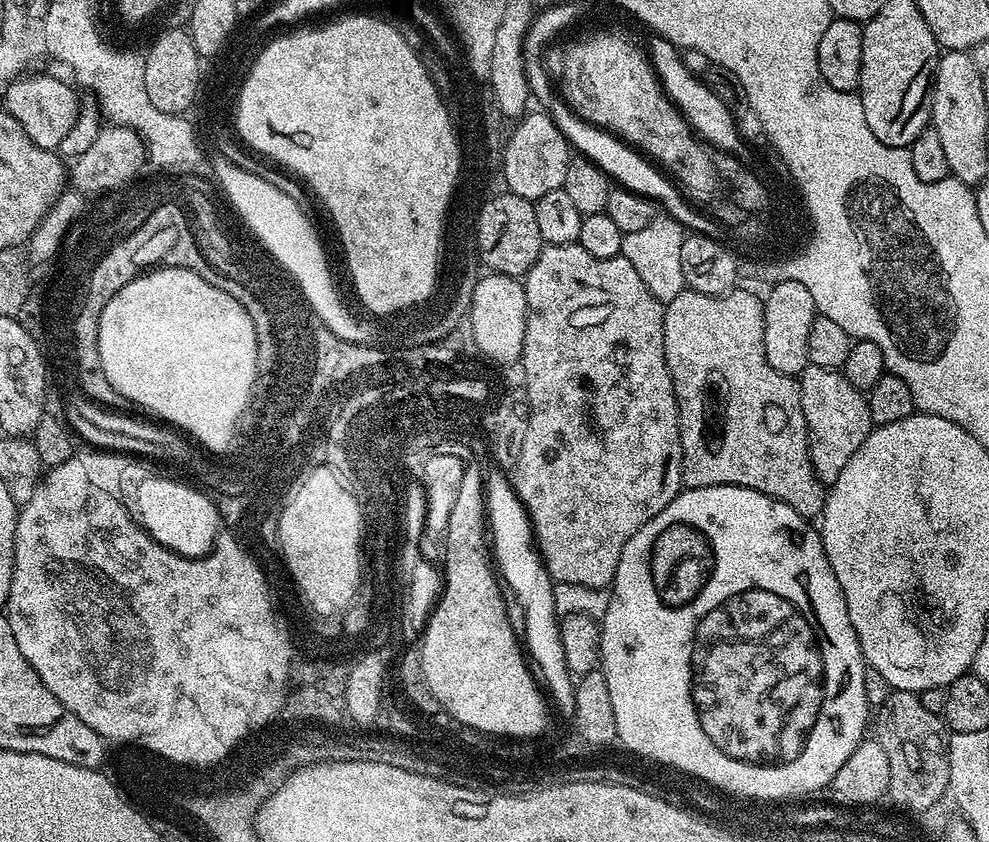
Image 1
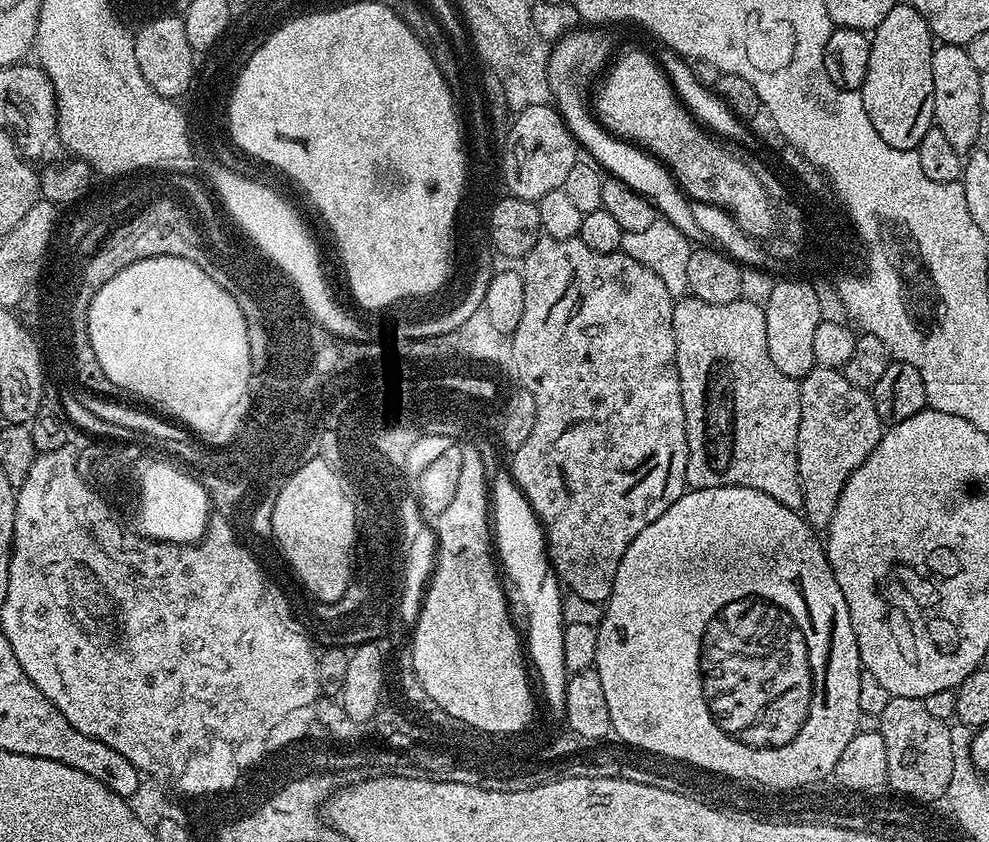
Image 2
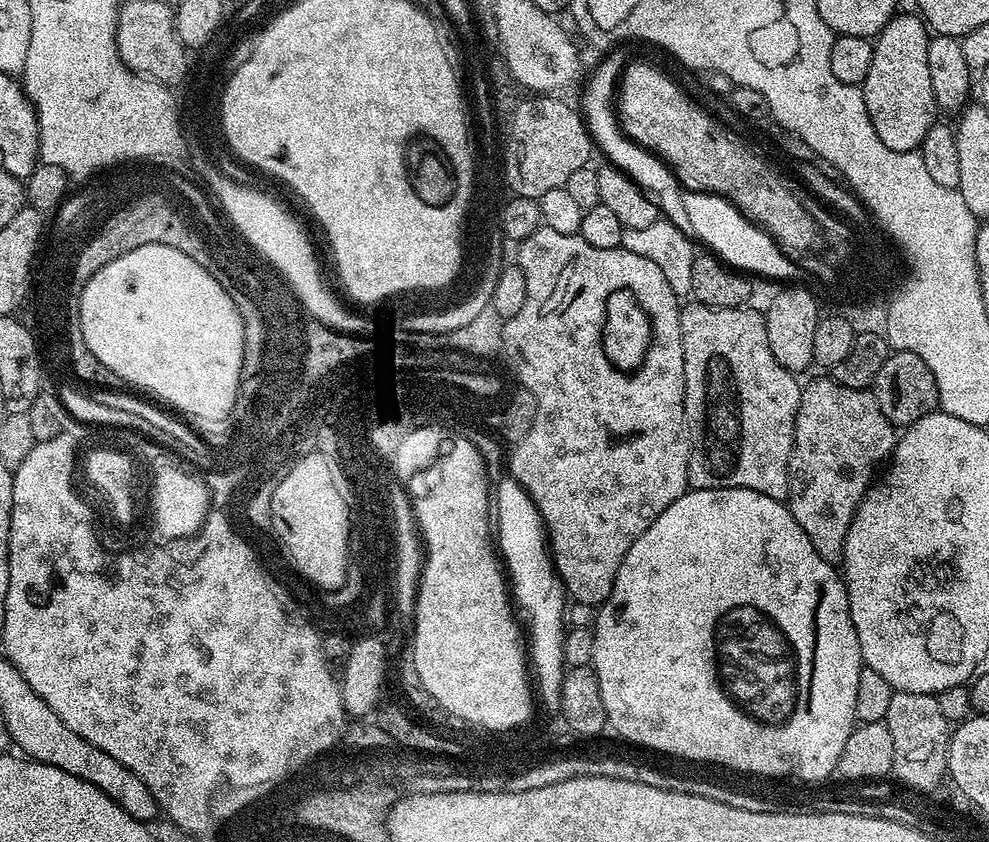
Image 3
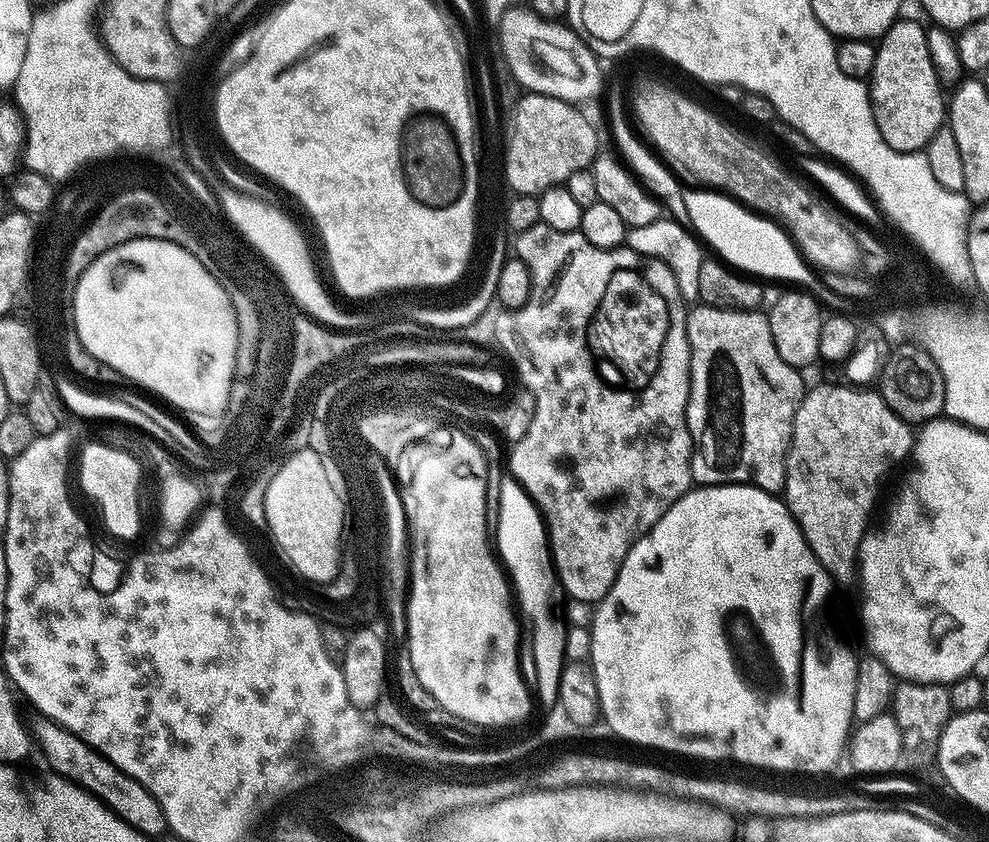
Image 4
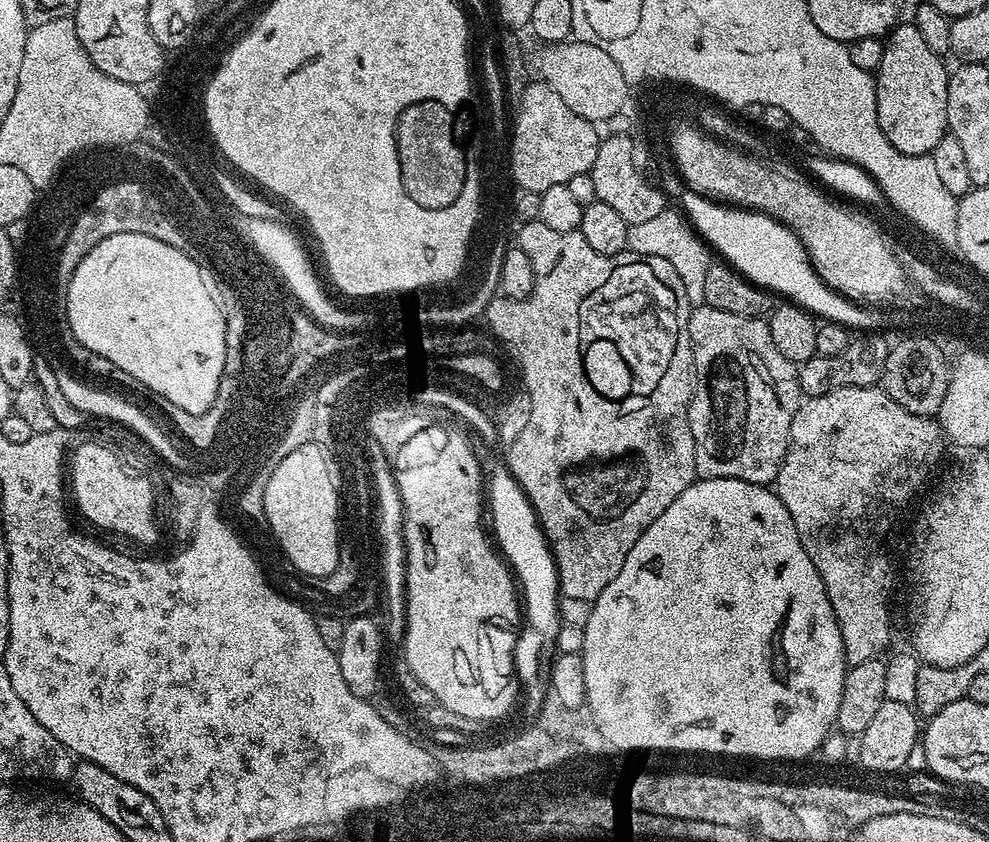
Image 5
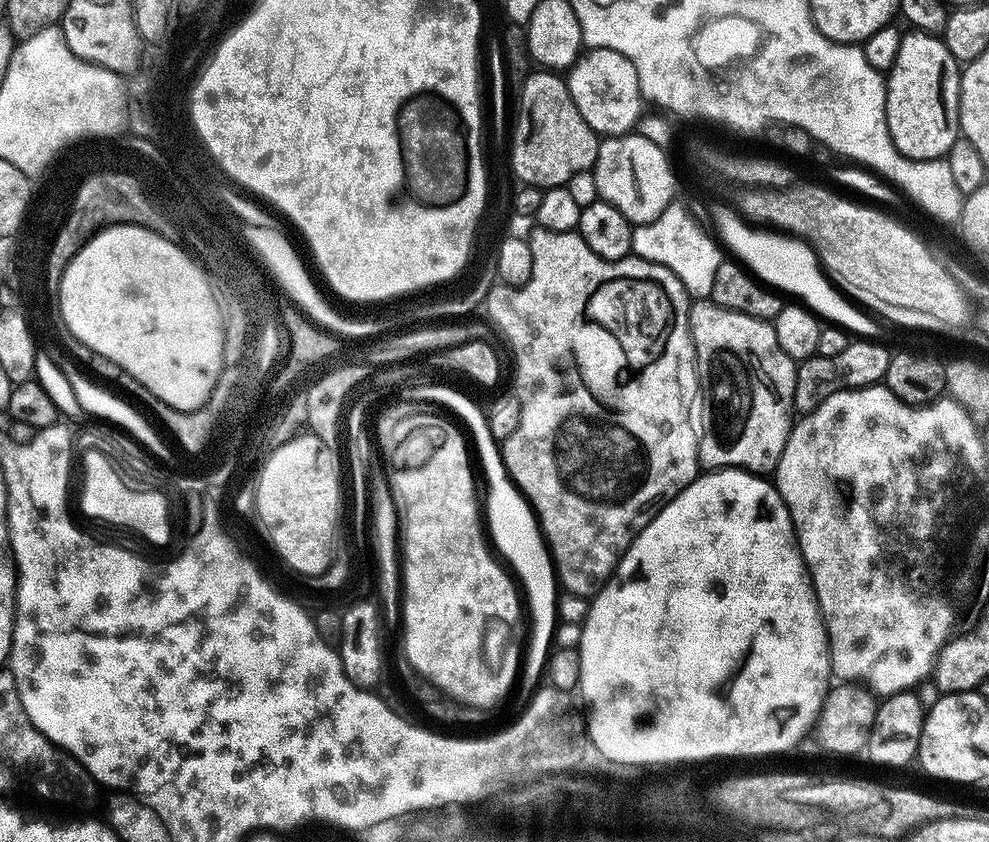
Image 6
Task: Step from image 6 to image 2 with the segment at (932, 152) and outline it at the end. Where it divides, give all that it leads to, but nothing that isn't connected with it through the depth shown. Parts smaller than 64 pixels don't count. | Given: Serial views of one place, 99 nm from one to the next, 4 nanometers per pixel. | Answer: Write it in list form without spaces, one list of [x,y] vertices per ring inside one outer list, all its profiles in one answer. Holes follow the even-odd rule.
[[[897,2],[870,39],[870,66],[866,66],[866,82],[859,90],[866,114],[870,114],[870,122],[886,146],[914,150],[922,142],[922,134],[934,124],[934,78],[930,70],[934,37],[926,18],[910,2]]]

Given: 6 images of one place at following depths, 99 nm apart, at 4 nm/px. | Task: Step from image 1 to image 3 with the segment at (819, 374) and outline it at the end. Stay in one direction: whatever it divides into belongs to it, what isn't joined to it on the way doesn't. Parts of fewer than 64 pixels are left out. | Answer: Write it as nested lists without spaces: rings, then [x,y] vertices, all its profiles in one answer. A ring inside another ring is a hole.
[[[834,378],[812,380],[803,385],[796,415],[792,457],[788,463],[790,492],[786,503],[792,511],[794,522],[806,530],[810,542],[814,542],[814,550],[818,550],[822,558],[836,562],[843,557],[846,534],[850,530],[856,507],[873,483],[878,469],[891,457],[897,439],[897,429],[888,421],[886,414],[878,410],[878,402],[871,391],[842,386]]]

